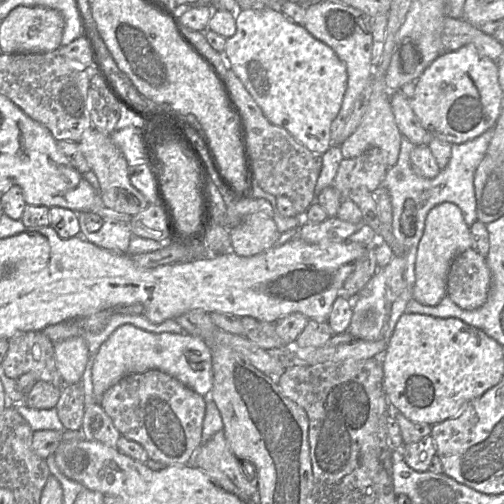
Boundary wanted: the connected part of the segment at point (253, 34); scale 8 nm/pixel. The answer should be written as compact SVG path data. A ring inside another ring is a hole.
M277 7L252 8L235 12L236 32L226 39L223 56L266 119L286 130L314 154L323 155L332 145L331 124L347 89L345 64L326 44L315 39L303 26L288 20Z

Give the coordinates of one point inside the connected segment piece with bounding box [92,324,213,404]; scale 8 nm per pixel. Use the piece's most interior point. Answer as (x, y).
(128, 350)

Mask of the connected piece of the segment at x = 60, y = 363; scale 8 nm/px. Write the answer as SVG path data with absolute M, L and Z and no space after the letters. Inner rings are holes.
M71 337L54 344L55 360L63 385L80 382L88 362L88 347L82 337Z

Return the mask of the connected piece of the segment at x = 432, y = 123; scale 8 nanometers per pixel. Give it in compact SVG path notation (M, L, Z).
M474 44L440 54L415 81L411 107L430 137L462 144L494 128L501 112L502 89L497 62L482 55Z

